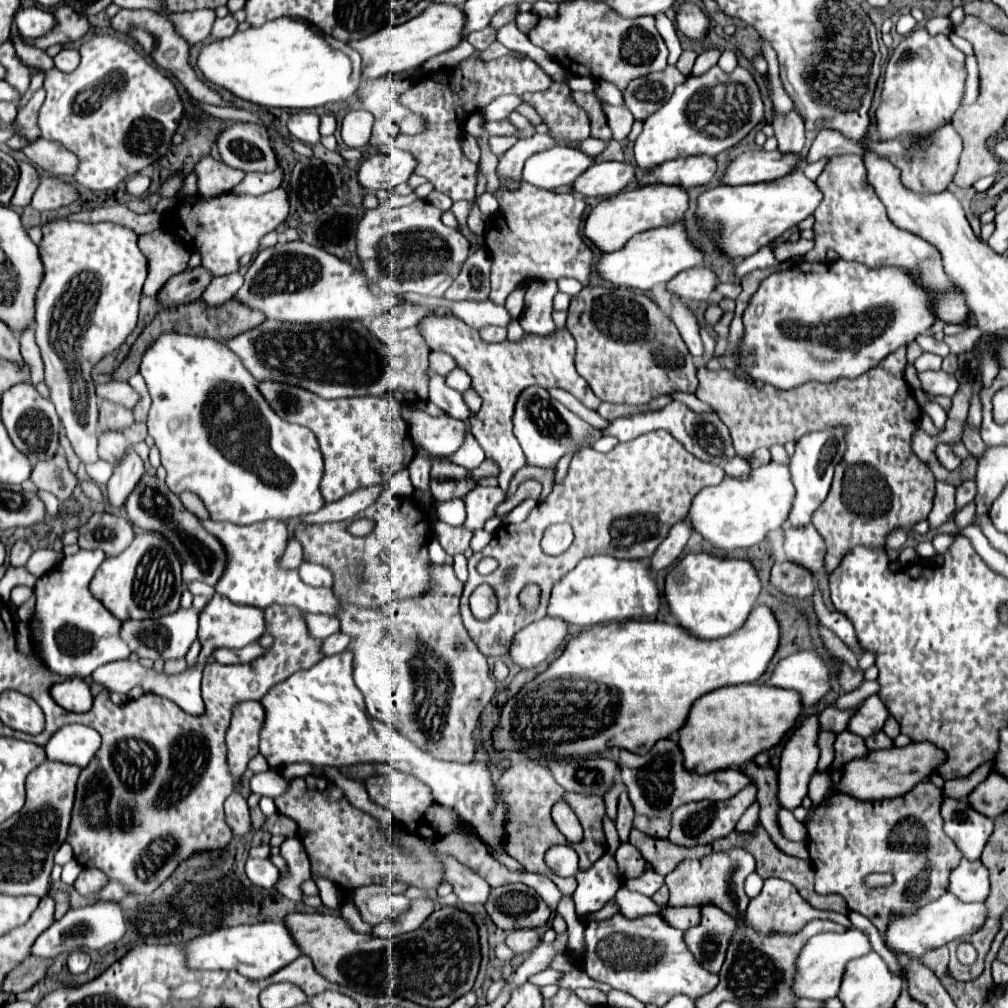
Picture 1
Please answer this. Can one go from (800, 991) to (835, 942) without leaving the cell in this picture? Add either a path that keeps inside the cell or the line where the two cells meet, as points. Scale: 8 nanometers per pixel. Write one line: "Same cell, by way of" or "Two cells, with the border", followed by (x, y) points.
Same cell, by way of (820, 967)

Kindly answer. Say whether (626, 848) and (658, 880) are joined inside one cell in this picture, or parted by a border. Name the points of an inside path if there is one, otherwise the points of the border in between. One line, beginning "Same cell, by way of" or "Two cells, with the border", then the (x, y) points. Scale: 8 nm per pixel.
Two cells, with the border (621, 880), (633, 880), (639, 878), (640, 876), (643, 876), (643, 873), (645, 873), (645, 870), (647, 869), (647, 865), (649, 865), (649, 863)

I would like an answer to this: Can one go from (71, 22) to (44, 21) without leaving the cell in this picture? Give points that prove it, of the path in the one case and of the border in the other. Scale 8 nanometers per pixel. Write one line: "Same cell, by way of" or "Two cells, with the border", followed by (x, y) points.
Two cells, with the border (25, 39), (36, 39), (42, 37), (44, 36), (44, 34), (49, 34), (56, 27), (56, 17), (53, 13), (53, 10)

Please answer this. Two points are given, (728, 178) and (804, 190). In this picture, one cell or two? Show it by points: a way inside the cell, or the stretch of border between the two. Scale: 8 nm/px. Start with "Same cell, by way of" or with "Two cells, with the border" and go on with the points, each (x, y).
Two cells, with the border (720, 184), (739, 186), (772, 181), (779, 177), (787, 176), (787, 173), (790, 173), (792, 168), (796, 166), (803, 166)

